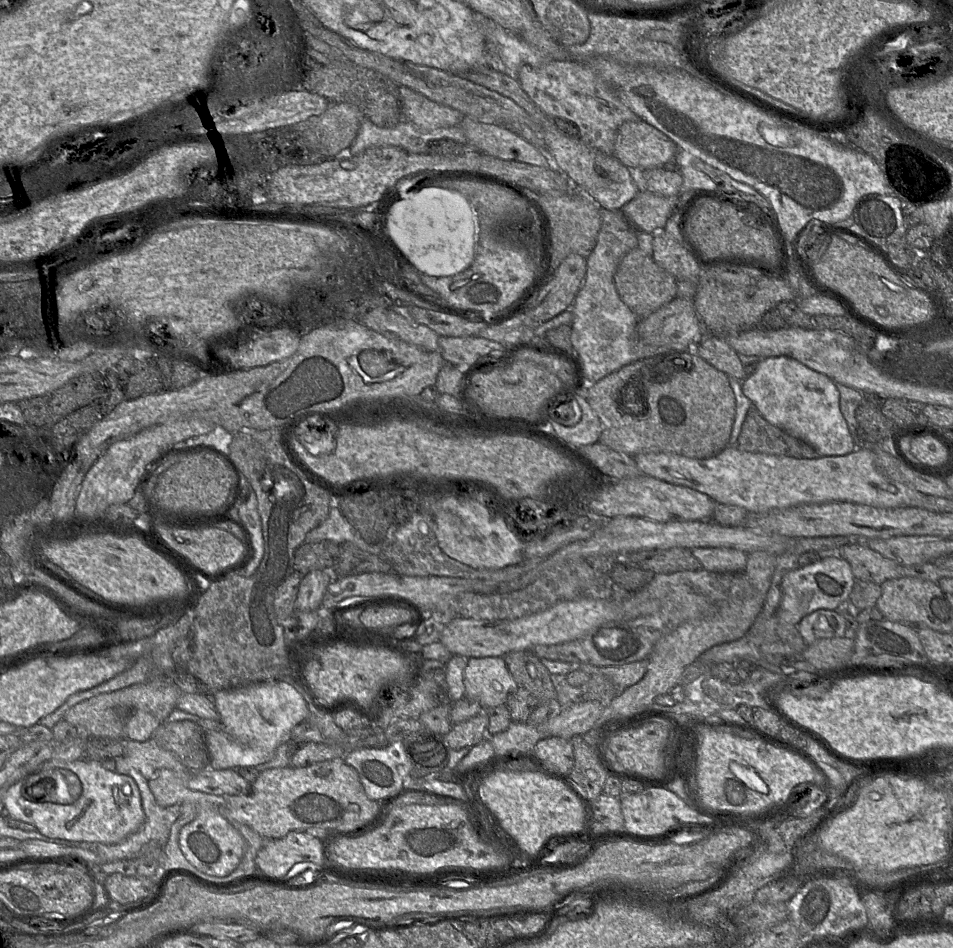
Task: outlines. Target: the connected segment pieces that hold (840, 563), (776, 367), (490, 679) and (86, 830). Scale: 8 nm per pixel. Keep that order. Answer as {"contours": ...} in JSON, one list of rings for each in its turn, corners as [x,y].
{"contours":[[[[838,555],[826,556],[788,572],[781,583],[780,615],[784,623],[795,625],[818,609],[835,610],[846,600],[856,582],[849,563]]],[[[788,356],[761,360],[742,380],[742,391],[771,424],[813,447],[820,456],[841,456],[856,450],[839,406],[836,383]]],[[[503,657],[469,658],[464,670],[464,686],[465,698],[478,702],[484,710],[505,705],[508,696],[518,688]]],[[[88,759],[45,762],[13,784],[4,794],[3,803],[5,814],[11,818],[34,825],[47,837],[72,842],[118,843],[136,832],[145,819],[133,778]]]]}

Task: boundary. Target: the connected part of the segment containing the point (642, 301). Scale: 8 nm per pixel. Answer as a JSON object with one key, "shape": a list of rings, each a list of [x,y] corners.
{"shape":[[[638,247],[621,260],[614,275],[614,283],[622,301],[639,318],[646,317],[677,296],[677,278],[659,266],[652,256]]]}

